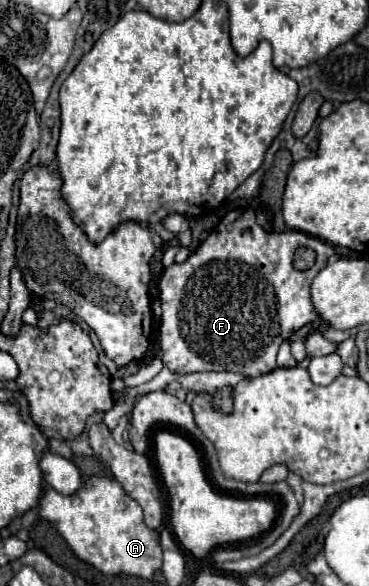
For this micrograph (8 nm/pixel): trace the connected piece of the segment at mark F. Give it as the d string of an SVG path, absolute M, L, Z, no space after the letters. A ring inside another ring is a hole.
M236 209L228 212L222 219L217 228L207 236L207 240L183 262L183 264L173 264L169 266L163 274L161 274L161 280L159 280L159 294L161 294L161 304L163 304L163 316L161 316L161 328L159 328L159 358L165 362L165 366L171 370L171 372L177 372L177 374L189 374L189 372L203 372L203 370L227 370L227 372L239 372L243 374L245 378L251 378L251 376L261 376L261 374L267 374L273 370L273 354L277 358L277 350L281 346L281 342L285 342L293 332L297 332L299 328L303 328L307 322L313 322L317 318L317 312L315 312L315 306L311 302L311 292L309 292L309 286L313 282L313 278L317 276L317 272L327 264L329 256L335 254L333 246L319 240L319 238L313 238L305 232L297 232L297 230L287 230L287 232L281 232L281 234L269 234L265 232L257 222L255 222L255 212L248 209ZM297 248L311 248L315 250L317 254L317 262L309 268L309 270L295 270L293 268L293 254Z

